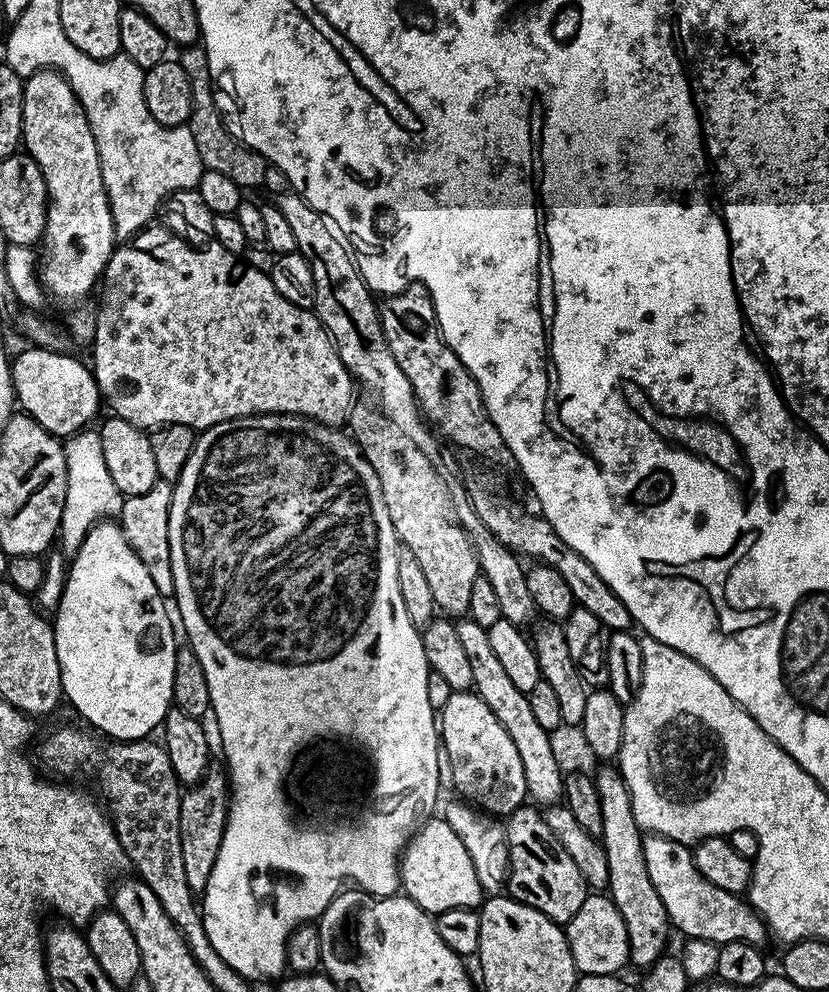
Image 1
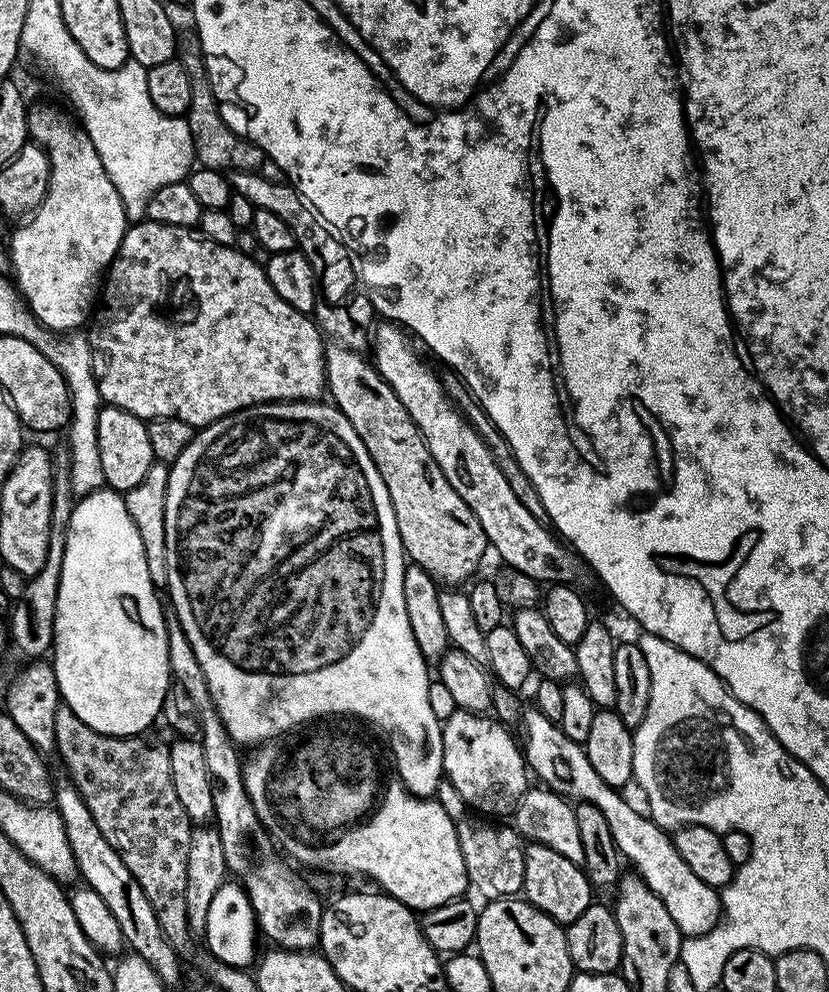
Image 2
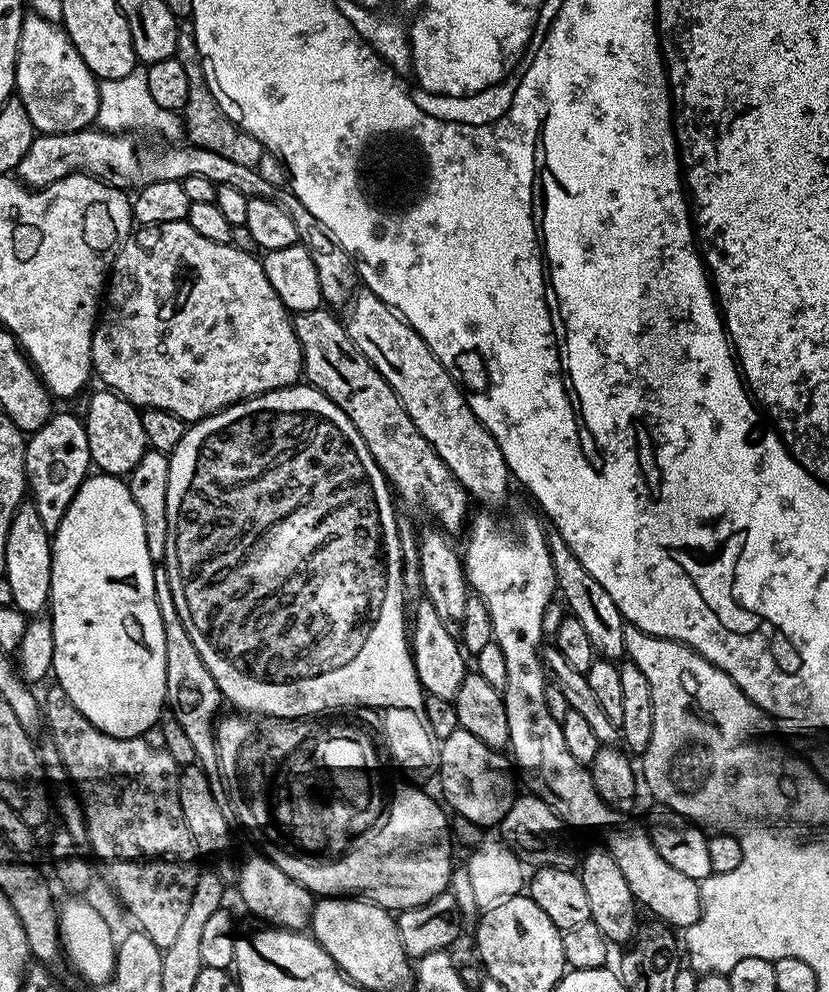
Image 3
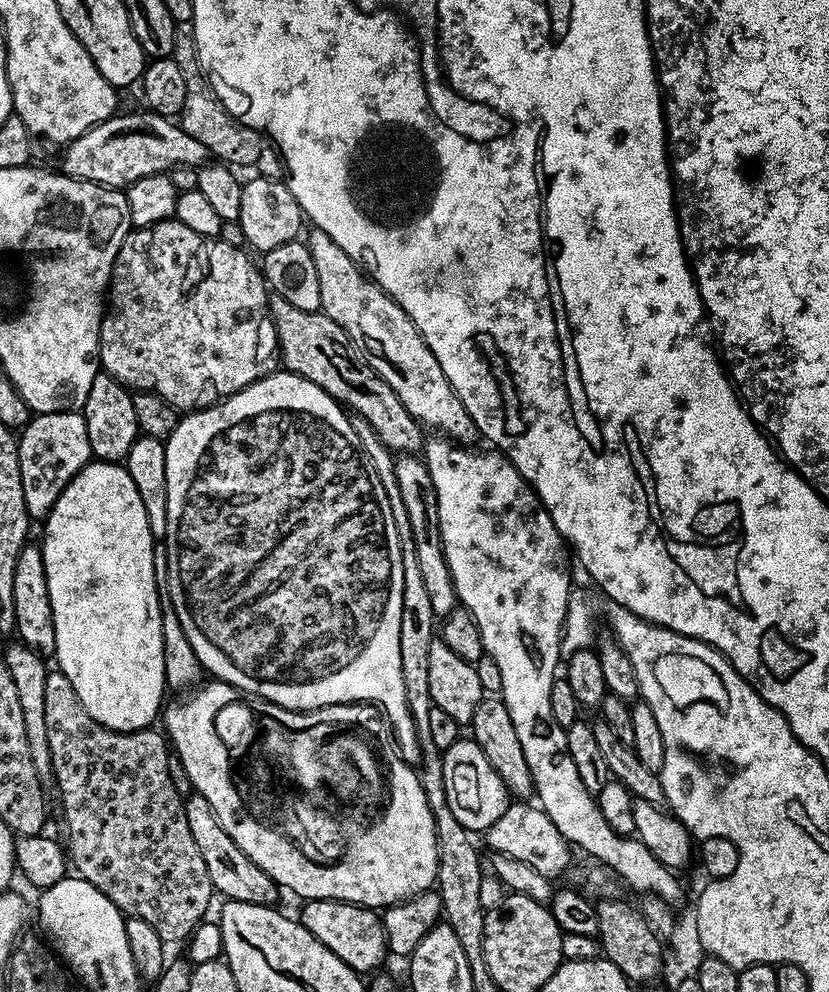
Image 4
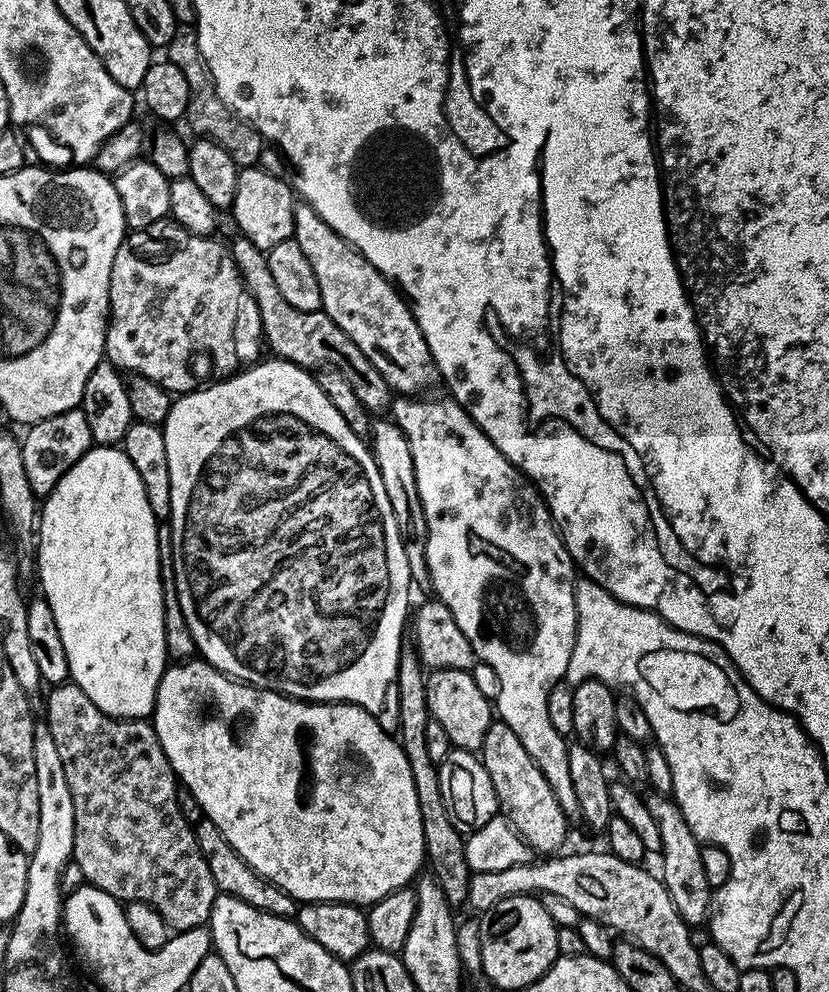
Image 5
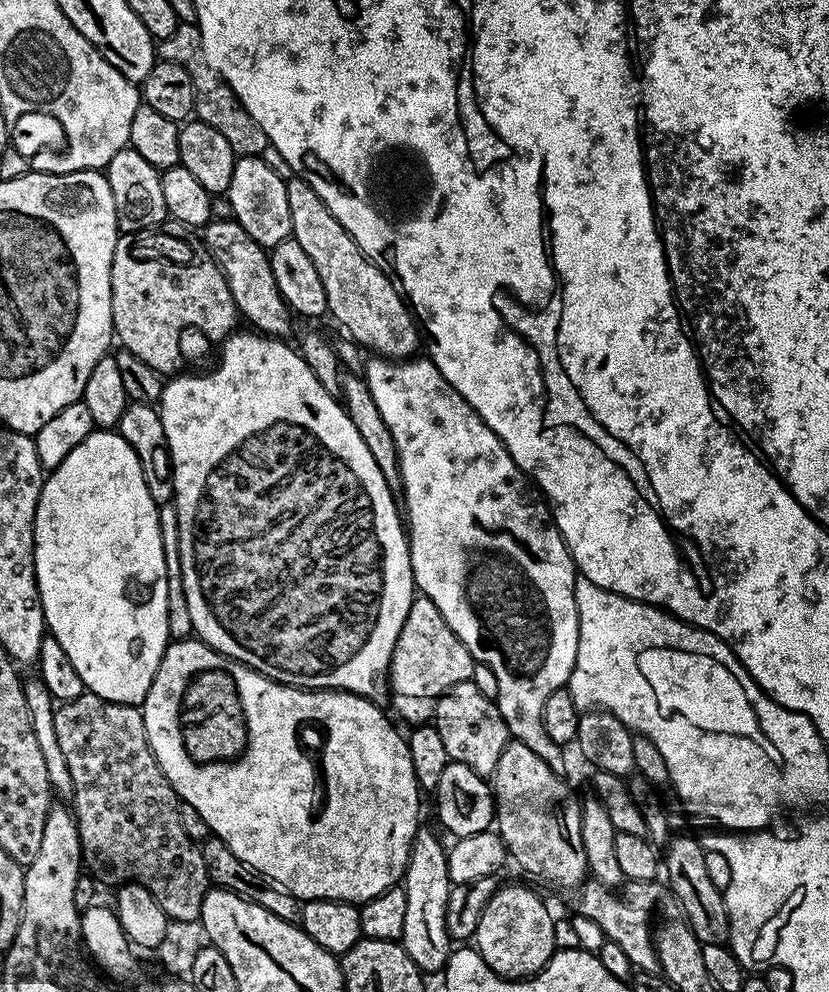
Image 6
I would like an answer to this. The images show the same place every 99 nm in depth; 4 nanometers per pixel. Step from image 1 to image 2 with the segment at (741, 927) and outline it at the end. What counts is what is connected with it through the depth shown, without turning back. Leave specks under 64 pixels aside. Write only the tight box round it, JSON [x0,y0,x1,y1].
[522,706,722,937]

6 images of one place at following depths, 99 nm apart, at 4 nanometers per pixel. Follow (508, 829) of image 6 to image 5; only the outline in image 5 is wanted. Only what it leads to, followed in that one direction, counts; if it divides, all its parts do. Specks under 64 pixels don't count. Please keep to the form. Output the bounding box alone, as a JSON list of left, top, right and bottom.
[478,719,570,853]

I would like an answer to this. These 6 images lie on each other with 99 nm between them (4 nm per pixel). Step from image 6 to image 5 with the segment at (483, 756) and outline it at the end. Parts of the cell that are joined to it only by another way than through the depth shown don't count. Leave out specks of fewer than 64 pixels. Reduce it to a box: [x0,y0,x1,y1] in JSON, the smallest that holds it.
[426,668,494,753]

